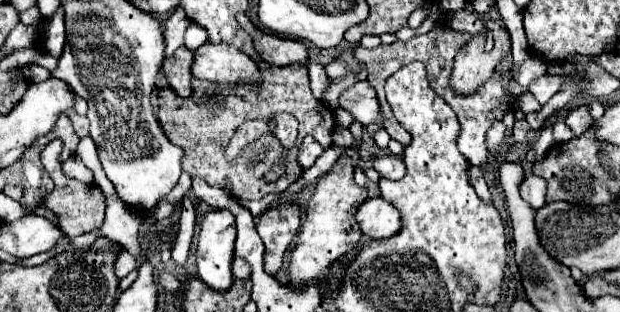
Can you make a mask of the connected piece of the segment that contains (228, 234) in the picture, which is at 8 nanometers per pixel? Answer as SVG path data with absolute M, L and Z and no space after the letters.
M228 209L212 211L202 221L202 229L198 235L198 249L196 249L196 263L198 263L198 277L216 291L226 291L234 283L232 275L232 259L234 259L234 241L236 241L236 219Z

